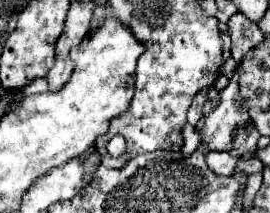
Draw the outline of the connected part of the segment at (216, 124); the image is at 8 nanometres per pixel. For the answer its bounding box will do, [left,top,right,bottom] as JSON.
[196,65,248,151]

